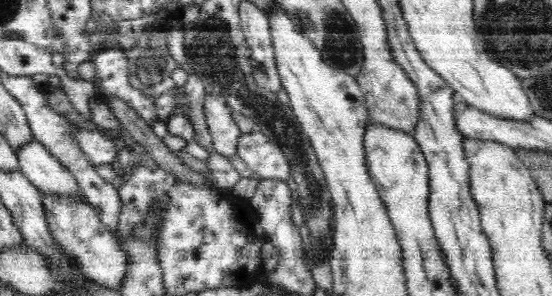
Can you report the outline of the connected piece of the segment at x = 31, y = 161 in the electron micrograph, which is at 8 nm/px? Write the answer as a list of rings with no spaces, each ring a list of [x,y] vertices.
[[[32,138],[16,152],[16,155],[18,155],[21,173],[42,194],[73,196],[73,198],[86,201],[75,176],[62,166],[42,143]]]

